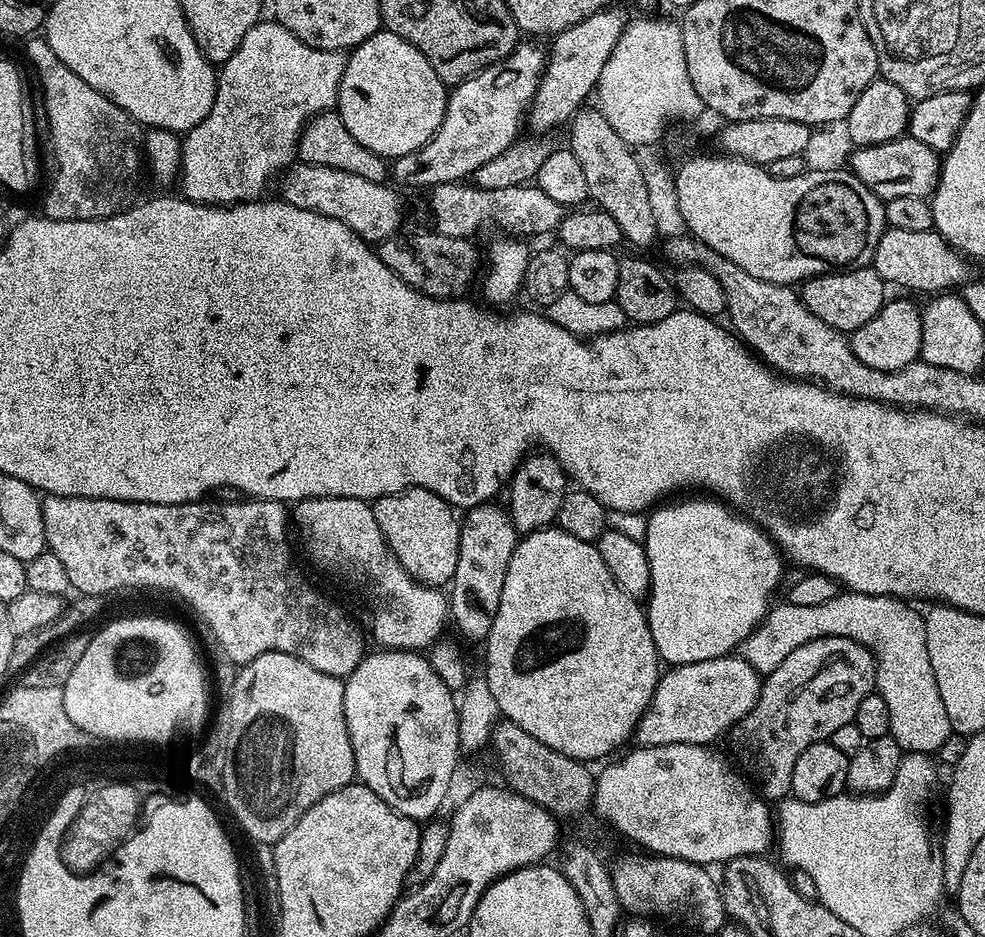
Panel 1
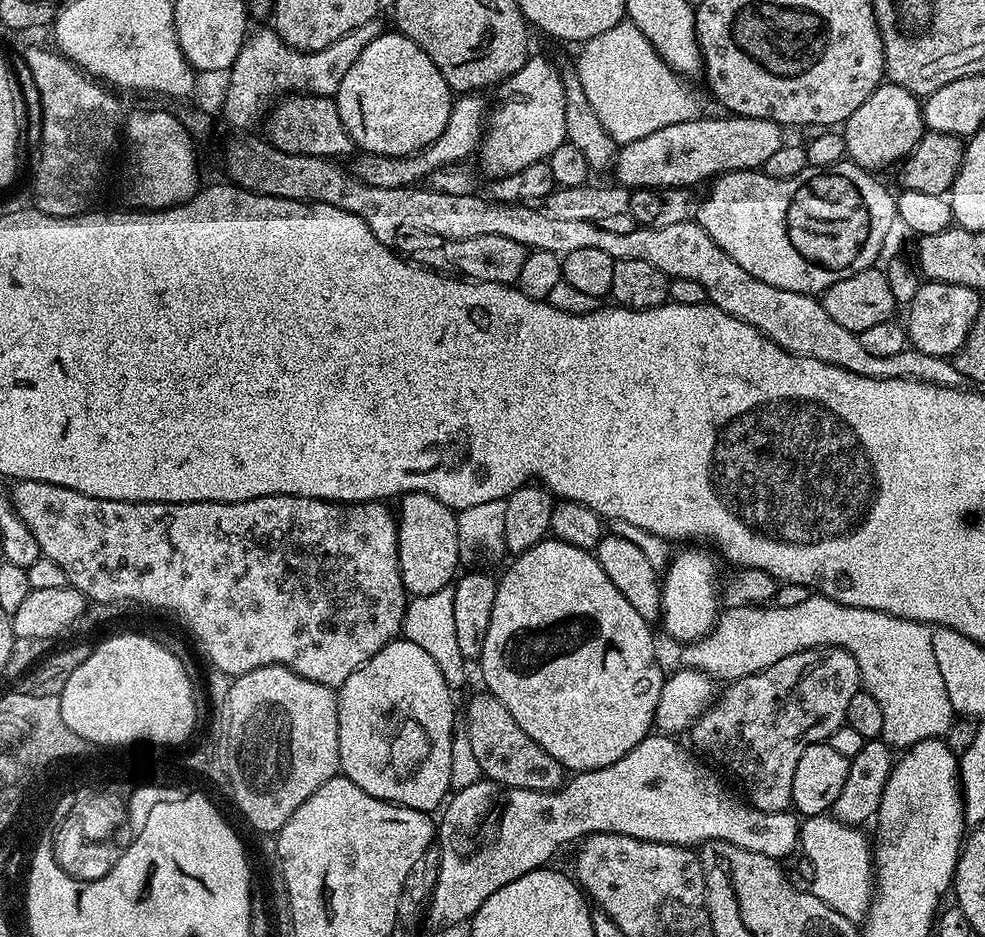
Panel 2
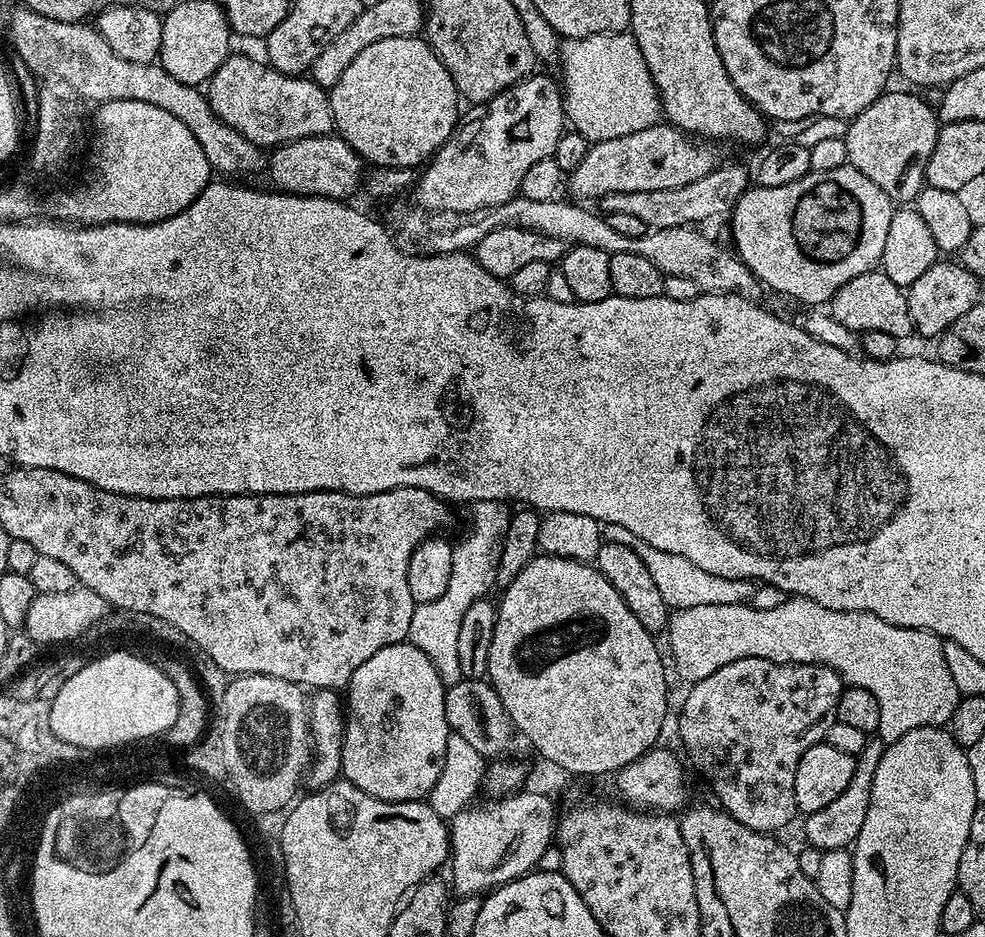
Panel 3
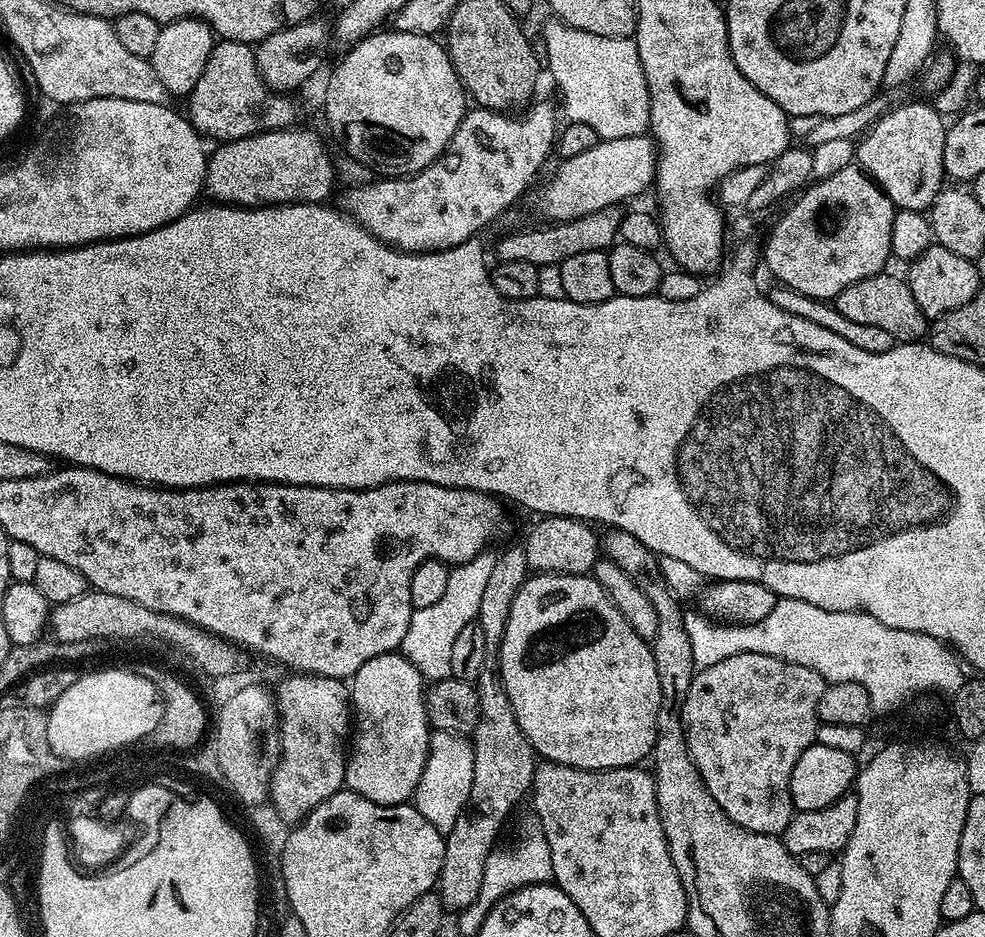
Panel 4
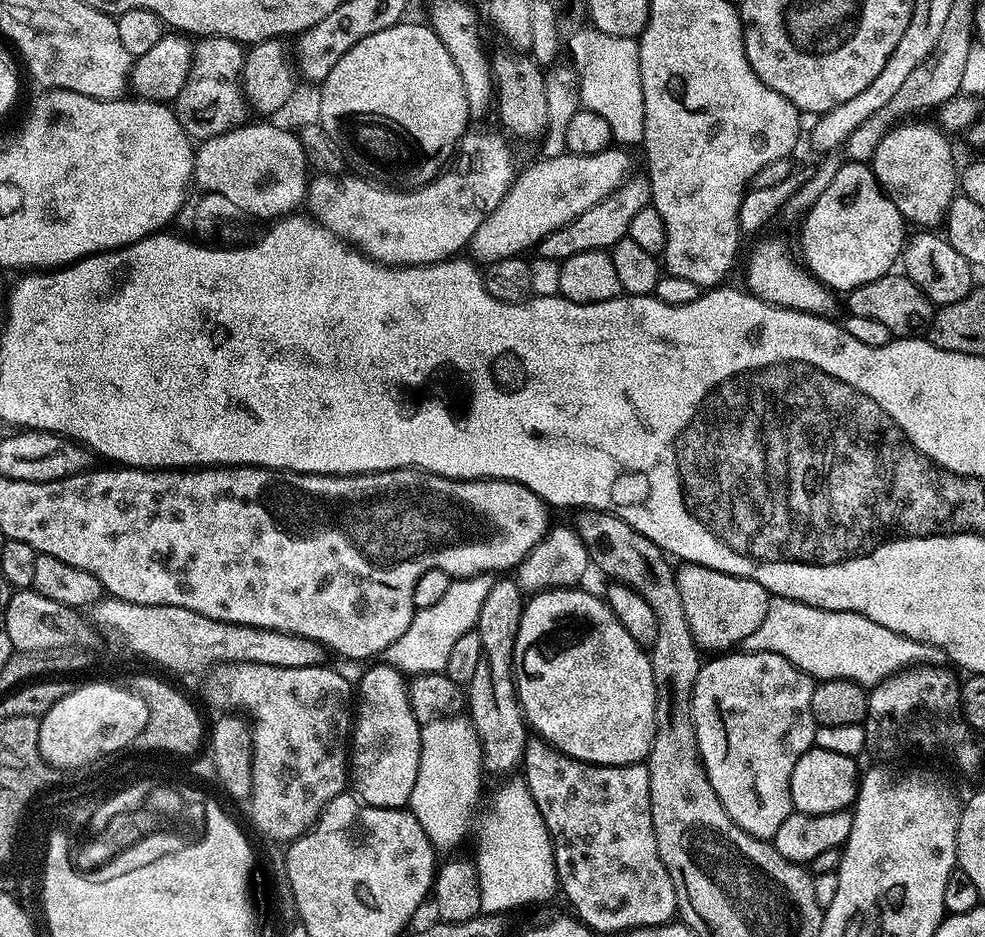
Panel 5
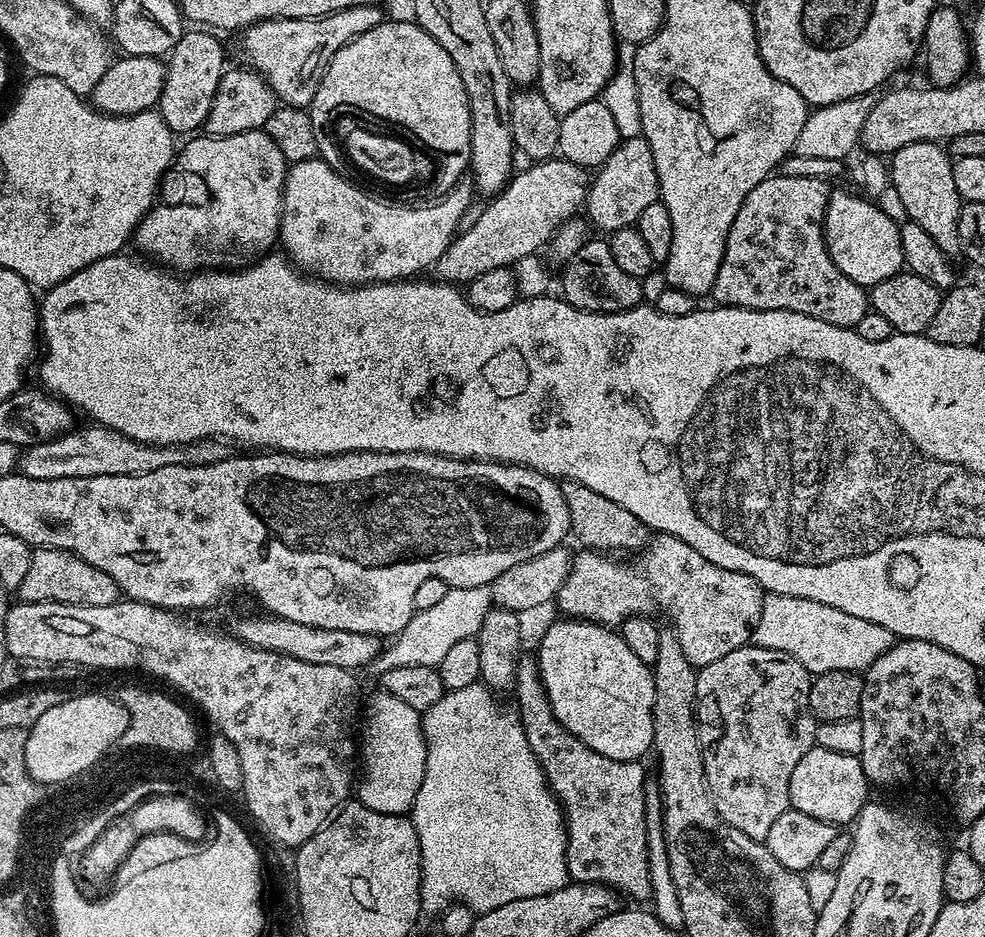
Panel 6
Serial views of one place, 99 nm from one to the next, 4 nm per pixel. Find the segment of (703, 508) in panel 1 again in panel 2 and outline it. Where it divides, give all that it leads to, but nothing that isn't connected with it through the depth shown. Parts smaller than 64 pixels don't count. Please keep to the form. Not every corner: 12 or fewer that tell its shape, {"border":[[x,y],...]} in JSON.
{"border":[[703,547],[671,557],[662,625],[679,642],[716,625],[716,560]]}

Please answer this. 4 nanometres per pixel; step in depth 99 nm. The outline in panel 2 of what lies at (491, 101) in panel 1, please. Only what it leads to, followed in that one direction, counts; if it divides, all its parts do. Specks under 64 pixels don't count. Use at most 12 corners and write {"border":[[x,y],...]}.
{"border":[[480,94],[453,103],[446,130],[422,152],[364,152],[368,186],[411,188],[431,171],[467,161],[486,131]]}

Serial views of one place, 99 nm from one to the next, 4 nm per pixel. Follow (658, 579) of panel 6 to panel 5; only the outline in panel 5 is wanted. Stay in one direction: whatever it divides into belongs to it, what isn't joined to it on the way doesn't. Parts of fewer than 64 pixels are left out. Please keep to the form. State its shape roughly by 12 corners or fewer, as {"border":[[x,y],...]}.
{"border":[[675,569],[697,648],[727,653],[762,626],[770,594],[750,578]]}

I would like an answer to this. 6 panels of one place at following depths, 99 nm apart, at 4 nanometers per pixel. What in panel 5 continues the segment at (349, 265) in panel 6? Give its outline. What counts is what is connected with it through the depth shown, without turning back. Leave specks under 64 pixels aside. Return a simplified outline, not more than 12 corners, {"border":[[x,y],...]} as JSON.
{"border":[[469,130],[423,188],[313,175],[311,219],[378,264],[451,260],[514,179]]}

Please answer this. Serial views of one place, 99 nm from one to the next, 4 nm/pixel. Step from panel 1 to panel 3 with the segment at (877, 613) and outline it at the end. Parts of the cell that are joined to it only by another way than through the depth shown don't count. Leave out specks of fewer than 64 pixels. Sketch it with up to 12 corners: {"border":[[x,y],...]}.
{"border":[[805,596],[675,609],[697,684],[738,658],[824,664],[878,698],[884,742],[962,699],[935,632]]}

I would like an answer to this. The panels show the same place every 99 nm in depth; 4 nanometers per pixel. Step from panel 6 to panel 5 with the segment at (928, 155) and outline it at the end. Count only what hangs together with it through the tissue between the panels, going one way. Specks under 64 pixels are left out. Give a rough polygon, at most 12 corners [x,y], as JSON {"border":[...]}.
{"border":[[893,127],[870,161],[909,225],[936,230],[958,194],[939,127]]}

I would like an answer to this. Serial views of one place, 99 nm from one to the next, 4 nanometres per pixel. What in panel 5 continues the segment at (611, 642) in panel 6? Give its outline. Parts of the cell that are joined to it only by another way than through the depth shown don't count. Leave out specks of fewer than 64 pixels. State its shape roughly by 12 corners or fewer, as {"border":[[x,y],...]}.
{"border":[[583,587],[527,597],[516,693],[591,764],[647,761],[649,653]]}

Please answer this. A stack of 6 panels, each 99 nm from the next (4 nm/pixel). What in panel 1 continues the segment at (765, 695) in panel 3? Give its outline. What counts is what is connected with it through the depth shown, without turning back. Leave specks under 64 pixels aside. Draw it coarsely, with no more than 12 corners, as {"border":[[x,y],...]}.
{"border":[[827,636],[763,677],[726,740],[765,800],[875,692],[864,644]]}

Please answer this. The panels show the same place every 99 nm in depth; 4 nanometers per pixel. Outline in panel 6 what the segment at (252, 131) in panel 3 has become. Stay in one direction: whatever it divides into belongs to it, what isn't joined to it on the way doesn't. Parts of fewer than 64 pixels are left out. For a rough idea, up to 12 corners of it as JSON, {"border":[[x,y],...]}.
{"border":[[208,30],[167,57],[158,111],[173,134],[203,129],[226,71]]}

